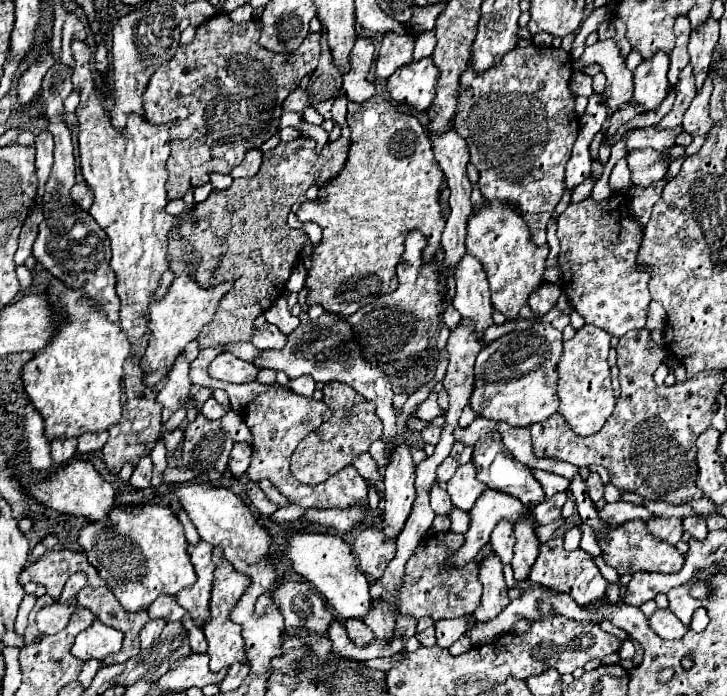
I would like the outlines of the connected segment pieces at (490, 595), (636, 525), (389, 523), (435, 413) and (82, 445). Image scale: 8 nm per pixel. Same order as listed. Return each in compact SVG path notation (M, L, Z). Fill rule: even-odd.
M491 552L487 558L483 558L479 564L479 580L483 584L483 596L481 606L473 612L477 622L487 622L499 616L503 608L509 604L507 596L507 584L503 578L503 562L495 552Z
M631 520L627 524L621 524L619 528L613 528L605 536L599 538L599 546L603 552L605 564L617 570L619 576L625 574L635 574L635 572L661 572L661 574L675 574L683 568L685 556L671 544L663 542L661 538L651 536L645 532L645 522L643 520Z
M399 444L385 468L385 518L383 532L387 540L395 540L411 512L415 500L415 462L411 448Z
M431 392L429 398L427 398L423 404L419 404L415 416L421 418L421 420L425 420L425 422L431 422L433 418L443 416L443 410L437 406L437 394L435 394L435 392Z
M87 432L79 438L79 452L81 454L89 454L89 452L97 452L103 448L103 444L107 442L107 432Z

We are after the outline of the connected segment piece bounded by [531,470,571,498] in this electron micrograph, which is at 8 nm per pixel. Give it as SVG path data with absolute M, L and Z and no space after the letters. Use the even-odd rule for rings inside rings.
M531 470L533 476L541 482L547 498L555 496L557 492L567 492L569 490L569 480L563 478L563 476L557 476L557 474L547 474L547 472L541 472L541 470Z

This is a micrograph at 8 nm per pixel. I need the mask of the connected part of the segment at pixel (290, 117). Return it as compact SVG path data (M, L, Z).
M285 110L285 112L283 112L283 118L281 118L281 128L283 128L283 126L291 126L291 128L295 128L295 130L301 130L301 122L303 122L303 114Z

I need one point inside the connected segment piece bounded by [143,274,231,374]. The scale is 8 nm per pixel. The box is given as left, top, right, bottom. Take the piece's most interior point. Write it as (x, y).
(177, 318)

